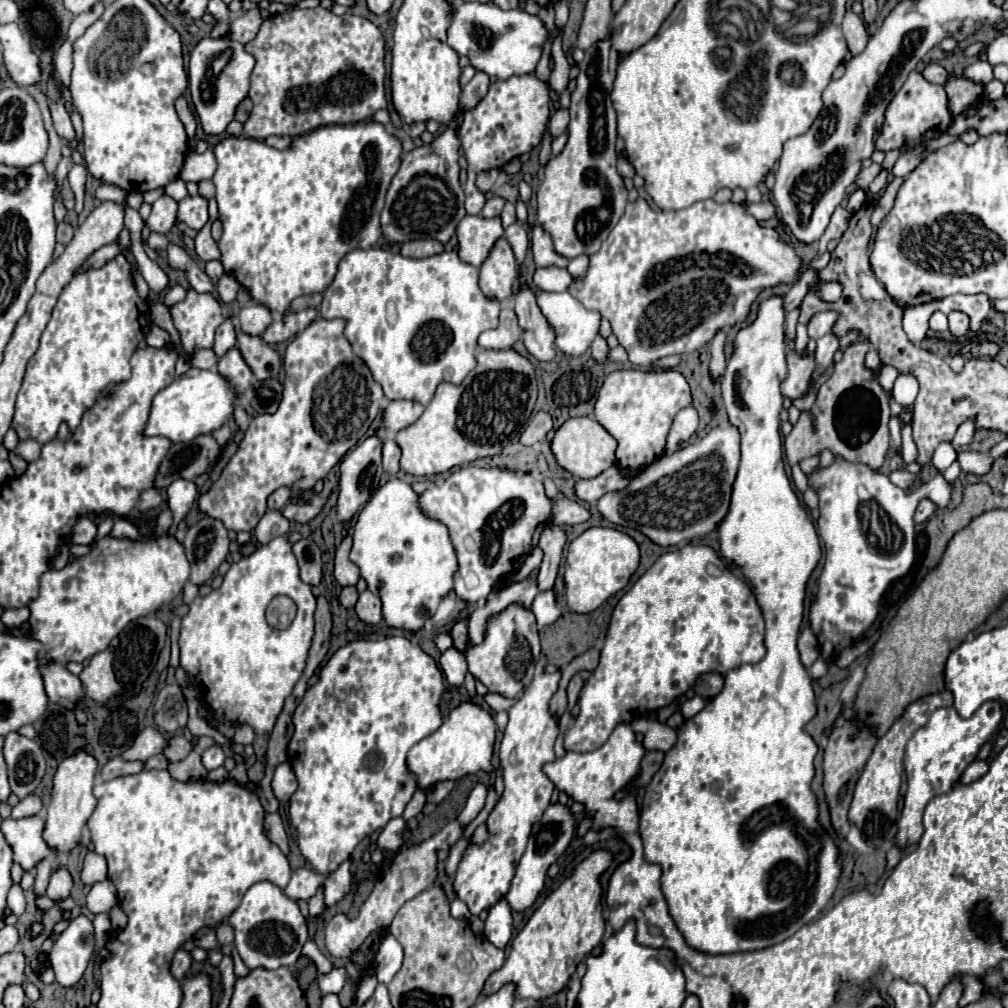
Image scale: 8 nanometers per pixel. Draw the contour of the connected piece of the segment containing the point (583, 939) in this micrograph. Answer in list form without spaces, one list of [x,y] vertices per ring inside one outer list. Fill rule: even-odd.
[[[595,850],[575,866],[573,874],[565,878],[559,884],[559,888],[545,898],[545,902],[531,914],[523,930],[513,938],[511,954],[507,956],[505,964],[489,976],[483,994],[497,992],[507,982],[517,984],[517,998],[535,998],[535,1000],[553,996],[565,988],[575,968],[603,940],[605,934],[603,904],[601,904],[603,888],[599,884],[599,878],[607,872],[611,862],[613,862],[611,852]]]

